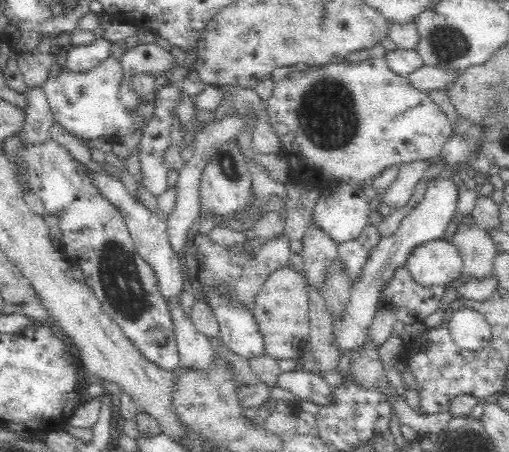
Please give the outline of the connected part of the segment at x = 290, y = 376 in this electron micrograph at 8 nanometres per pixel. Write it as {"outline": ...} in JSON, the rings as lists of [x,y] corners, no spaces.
{"outline":[[[298,367],[292,371],[280,371],[280,375],[274,377],[273,388],[284,389],[300,400],[308,400],[314,404],[322,405],[328,399],[330,386],[320,377],[319,373],[308,373]]]}

